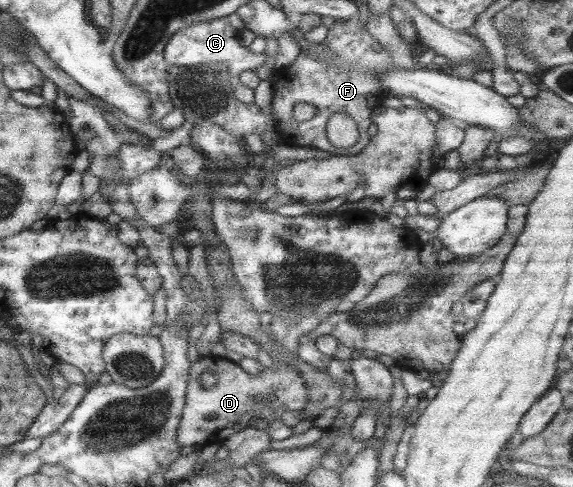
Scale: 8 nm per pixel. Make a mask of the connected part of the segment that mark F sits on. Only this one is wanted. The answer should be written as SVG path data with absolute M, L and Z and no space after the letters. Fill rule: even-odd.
M358 19L335 21L334 25L327 29L326 37L320 45L328 47L328 53L332 53L338 59L338 66L324 64L314 56L310 56L310 52L300 50L297 58L288 67L273 69L269 79L272 88L270 116L278 133L276 143L326 151L326 145L322 144L324 124L334 112L346 112L356 124L358 139L354 145L341 148L341 151L326 151L326 153L330 153L330 156L355 154L368 144L372 131L372 113L381 105L383 99L388 97L381 89L379 80L384 69L392 64L390 56L388 50L382 48L368 31L359 25ZM296 103L314 105L316 107L314 116L302 122L294 120L292 107Z

